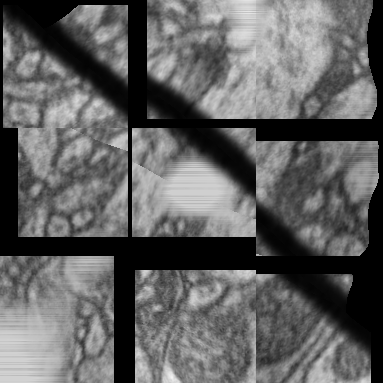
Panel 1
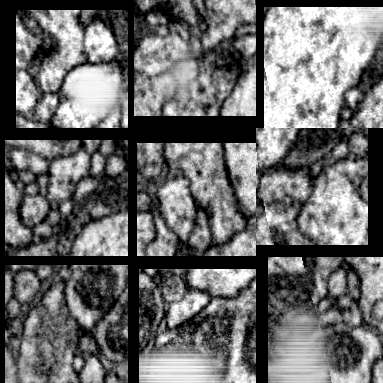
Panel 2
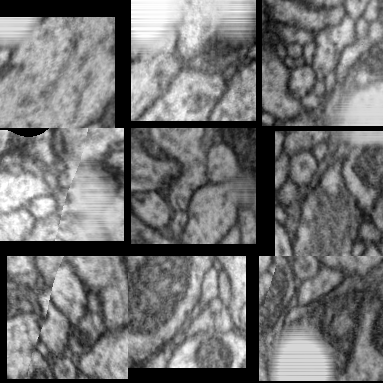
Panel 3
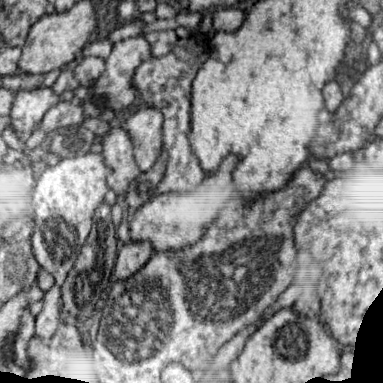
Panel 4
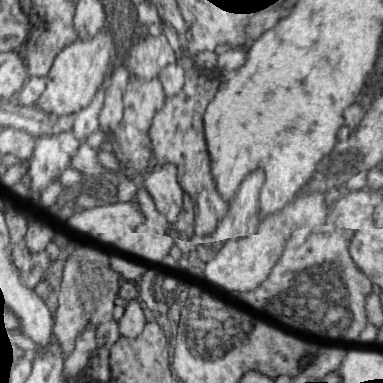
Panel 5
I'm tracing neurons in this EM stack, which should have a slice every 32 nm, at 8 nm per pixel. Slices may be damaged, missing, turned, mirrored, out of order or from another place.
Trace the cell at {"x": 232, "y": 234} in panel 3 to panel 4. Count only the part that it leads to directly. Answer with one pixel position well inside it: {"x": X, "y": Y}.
{"x": 66, "y": 83}

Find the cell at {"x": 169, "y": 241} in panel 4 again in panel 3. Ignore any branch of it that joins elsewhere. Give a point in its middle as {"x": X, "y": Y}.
{"x": 119, "y": 358}

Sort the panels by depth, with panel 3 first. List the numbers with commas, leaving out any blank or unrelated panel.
3, 2, 5, 1, 4

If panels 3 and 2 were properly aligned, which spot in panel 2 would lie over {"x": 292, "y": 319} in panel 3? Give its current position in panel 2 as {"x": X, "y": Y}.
{"x": 162, "y": 341}

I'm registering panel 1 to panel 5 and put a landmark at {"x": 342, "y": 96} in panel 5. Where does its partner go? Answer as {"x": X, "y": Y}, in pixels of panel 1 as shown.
{"x": 301, "y": 90}

